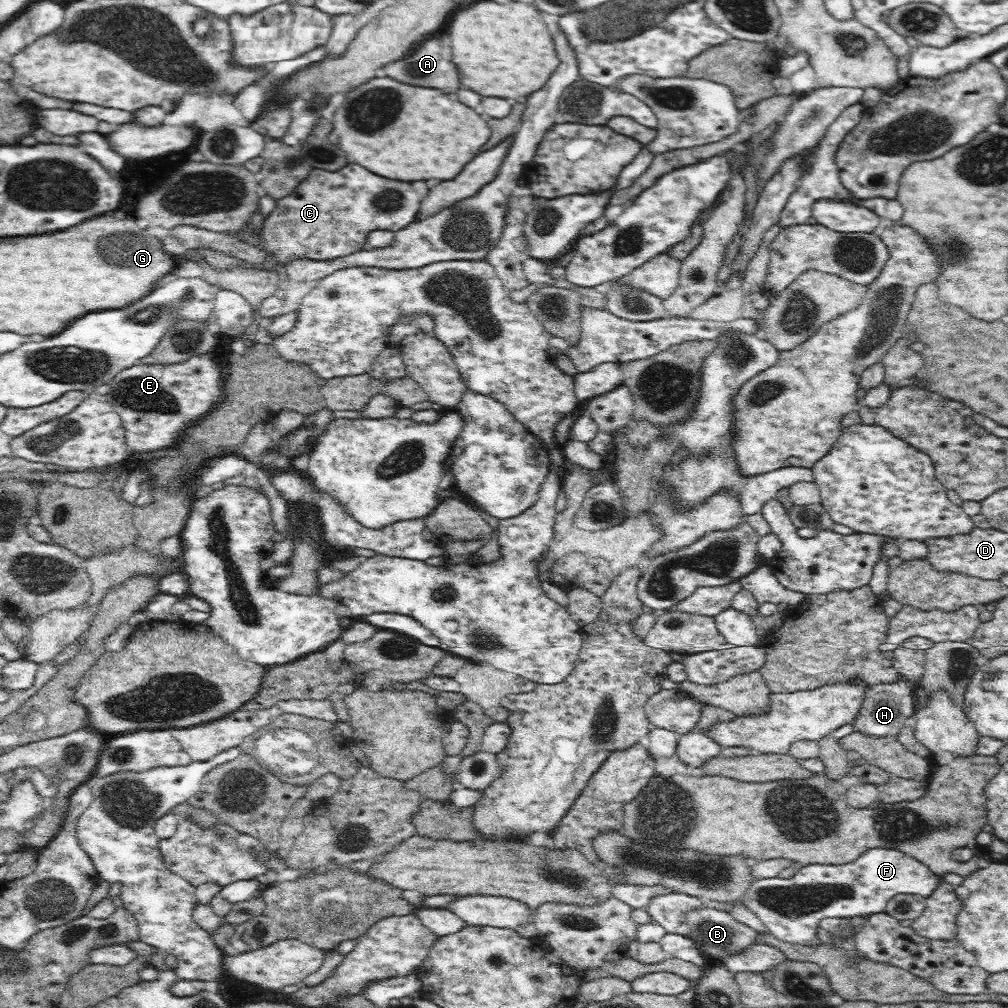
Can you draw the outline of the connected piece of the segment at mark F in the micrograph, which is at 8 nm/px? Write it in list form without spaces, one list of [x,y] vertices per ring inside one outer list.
[[[886,847],[872,848],[851,863],[804,864],[792,878],[754,879],[741,900],[764,923],[769,936],[784,943],[812,945],[818,940],[816,929],[823,918],[881,913],[894,896],[928,898],[940,882],[940,876],[913,856]]]

